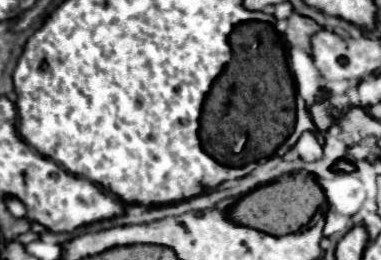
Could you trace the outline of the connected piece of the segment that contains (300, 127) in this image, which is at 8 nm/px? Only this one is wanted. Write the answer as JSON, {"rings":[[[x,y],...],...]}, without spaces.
{"rings":[[[299,95],[296,96],[297,118],[293,133],[277,150],[276,156],[281,157],[291,145],[294,145],[305,131],[316,131],[315,124],[306,109],[306,102]]]}

